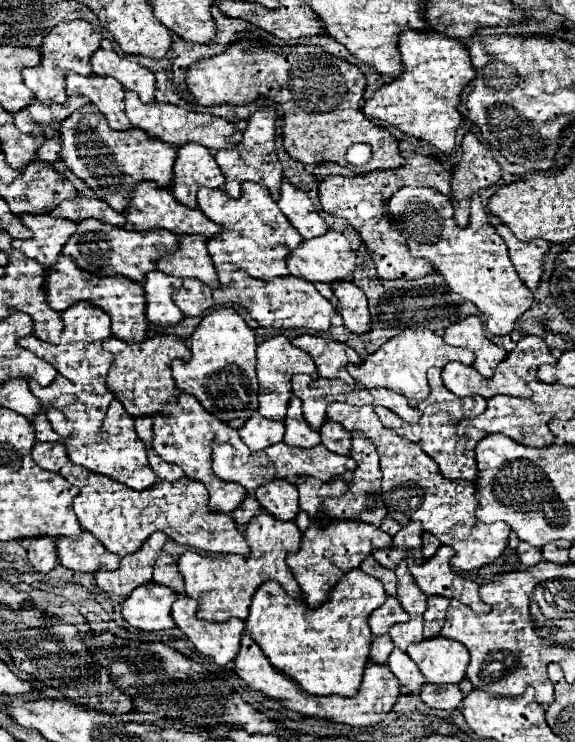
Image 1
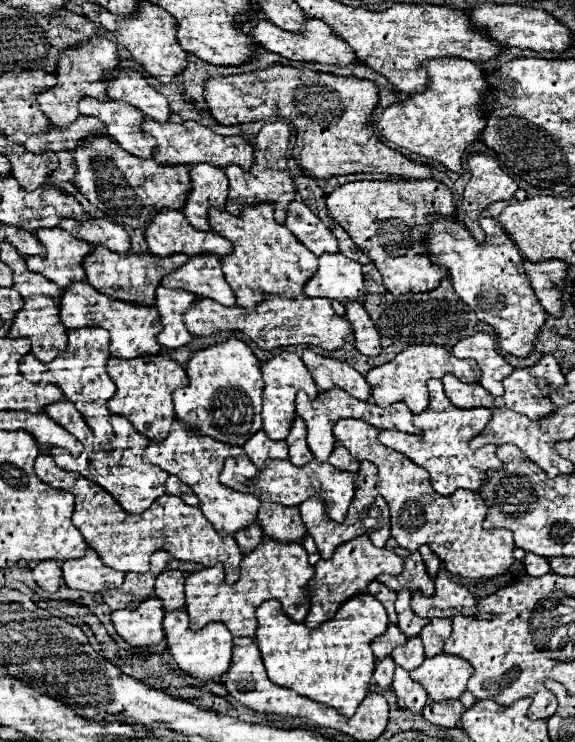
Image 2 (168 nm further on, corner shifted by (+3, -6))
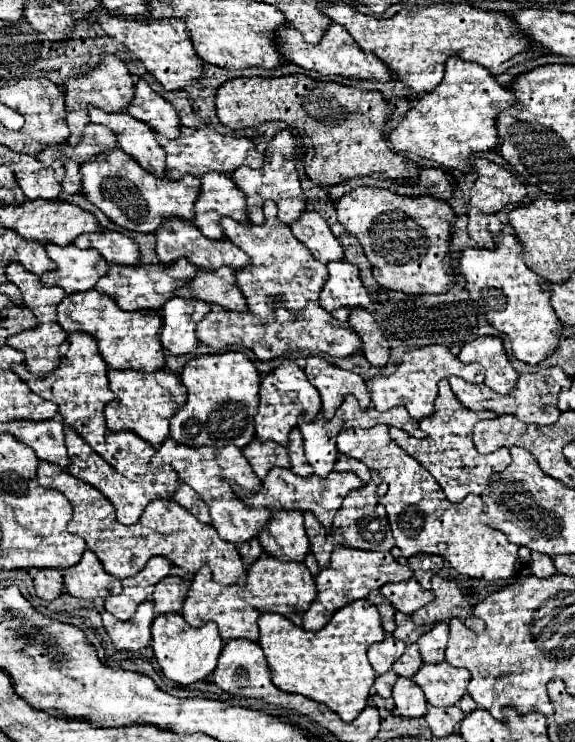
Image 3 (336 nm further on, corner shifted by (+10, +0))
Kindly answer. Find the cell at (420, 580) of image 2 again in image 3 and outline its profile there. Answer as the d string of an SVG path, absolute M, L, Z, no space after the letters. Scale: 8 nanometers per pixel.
M414 577L406 579L402 583L386 583L380 587L380 593L394 605L394 609L398 609L406 615L410 615L412 611L420 609L422 605L426 605L434 599L434 593L422 589Z

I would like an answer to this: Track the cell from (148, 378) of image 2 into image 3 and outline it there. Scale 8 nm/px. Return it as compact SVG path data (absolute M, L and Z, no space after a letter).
M110 369L108 371L110 387L116 393L116 399L104 407L106 425L110 431L130 429L140 435L150 445L158 447L168 437L168 425L172 413L184 403L186 389L178 375L166 369L158 369L152 373L144 371L128 371L128 369Z

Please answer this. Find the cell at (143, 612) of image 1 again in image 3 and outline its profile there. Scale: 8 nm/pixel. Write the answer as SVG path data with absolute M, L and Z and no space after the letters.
M152 601L140 603L134 617L128 621L120 621L108 611L102 611L102 619L104 619L104 627L118 651L138 651L138 649L150 645L150 641L152 641L150 627L152 627L152 621L156 619Z

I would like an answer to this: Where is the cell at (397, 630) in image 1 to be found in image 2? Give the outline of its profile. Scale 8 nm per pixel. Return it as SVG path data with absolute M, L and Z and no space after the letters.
M411 637L407 639L405 645L401 647L395 647L395 651L391 653L393 661L403 667L405 671L413 671L415 667L419 667L425 659L425 653L423 653L423 645L421 645L421 639L419 637Z

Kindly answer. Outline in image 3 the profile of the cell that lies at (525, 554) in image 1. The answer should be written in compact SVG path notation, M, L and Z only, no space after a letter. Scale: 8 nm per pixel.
M532 551L532 555L530 555L530 571L536 577L550 577L550 575L556 573L556 567L554 567L554 563L552 563L552 559L548 555Z

